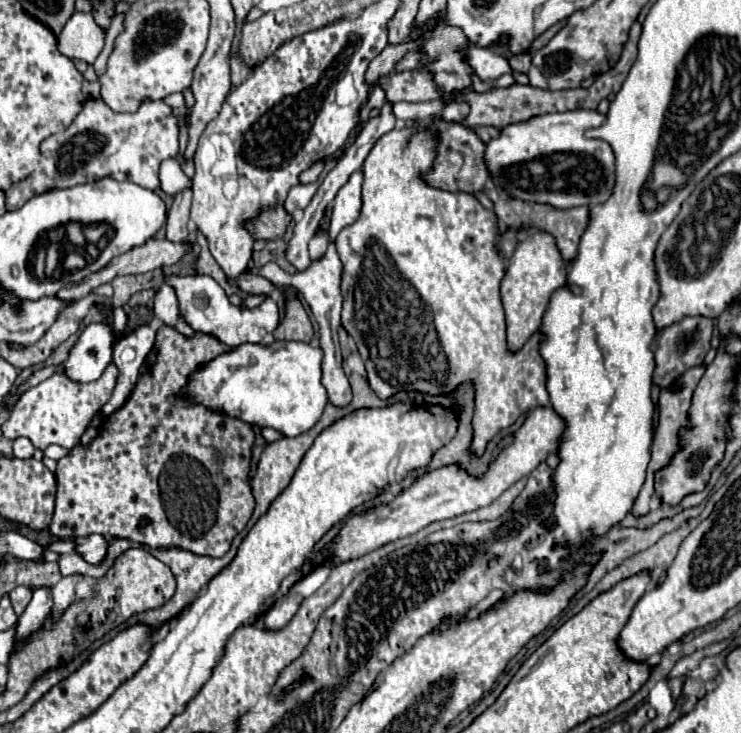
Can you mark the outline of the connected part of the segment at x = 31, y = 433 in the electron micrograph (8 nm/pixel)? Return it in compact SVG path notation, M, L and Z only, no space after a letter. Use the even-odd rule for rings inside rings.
M110 364L98 380L88 384L72 382L62 374L54 374L18 398L10 420L2 426L2 432L10 440L26 436L38 450L46 450L50 444L58 444L70 450L80 442L80 436L84 434L96 412L100 412L100 408L110 400L116 382L118 368L114 364Z

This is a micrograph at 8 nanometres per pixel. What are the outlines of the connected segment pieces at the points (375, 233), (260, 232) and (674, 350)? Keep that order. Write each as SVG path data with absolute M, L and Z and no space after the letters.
M432 118L424 126L402 126L394 128L392 132L384 134L370 154L364 160L364 186L362 186L362 212L360 218L352 224L346 226L338 238L336 238L336 250L340 256L340 262L344 264L342 270L342 298L344 298L344 308L342 308L342 326L344 330L354 338L354 342L360 346L364 344L368 348L368 356L364 360L366 366L366 378L370 388L376 392L380 400L388 400L394 394L402 390L418 390L422 394L430 396L448 396L452 394L460 384L470 382L474 386L474 414L472 414L472 444L470 444L470 454L482 456L486 452L488 442L504 428L512 426L522 414L526 414L532 408L548 406L548 392L546 392L546 374L544 374L544 362L538 354L538 348L544 340L542 332L536 332L528 338L528 342L518 350L510 352L508 342L506 342L506 320L504 320L504 310L502 310L502 300L500 300L500 282L506 274L506 258L498 248L498 220L496 214L486 210L472 194L452 194L440 188L432 188L426 184L422 178L424 172L432 170L434 158L436 158L436 148L440 144L440 124L442 118Z
M276 206L274 210L262 212L254 222L248 224L248 230L256 240L276 240L282 238L288 224L292 222L292 214L284 210L284 206Z
M690 316L690 318L682 318L680 322L668 326L666 330L658 332L658 336L656 336L658 350L656 350L654 384L658 384L660 388L668 388L668 386L672 386L676 376L680 376L682 372L686 372L692 366L700 366L706 352L710 350L712 330L714 330L712 320L708 320L704 316Z

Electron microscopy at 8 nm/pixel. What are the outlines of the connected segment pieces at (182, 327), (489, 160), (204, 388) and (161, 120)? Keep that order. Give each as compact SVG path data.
M162 284L158 288L154 314L162 324L176 328L176 332L180 332L182 336L196 336L196 332L188 324L184 324L184 320L180 320L180 304L176 304L176 292L172 292L170 284Z
M598 110L588 112L556 112L556 114L542 114L532 116L524 122L508 124L500 130L498 138L492 138L484 150L484 164L490 174L490 182L496 188L502 188L506 194L526 200L548 204L552 208L576 208L576 206L590 206L604 204L608 196L612 196L612 188L616 184L616 158L608 142L586 138L584 132L590 128L598 128L604 124L606 116Z
M310 342L240 344L234 352L222 354L196 370L184 388L190 400L212 410L226 412L260 428L270 426L284 436L300 436L320 420L328 398L322 386L324 352Z
M86 100L80 114L74 122L60 134L46 138L40 146L40 162L36 172L32 172L26 180L18 184L24 200L36 196L40 192L48 192L48 188L72 188L76 184L90 184L104 176L112 176L114 180L130 180L138 186L156 190L158 188L158 166L162 160L176 158L178 154L178 132L180 118L174 114L172 106L164 100L142 100L140 108L134 114L114 114L102 100Z

